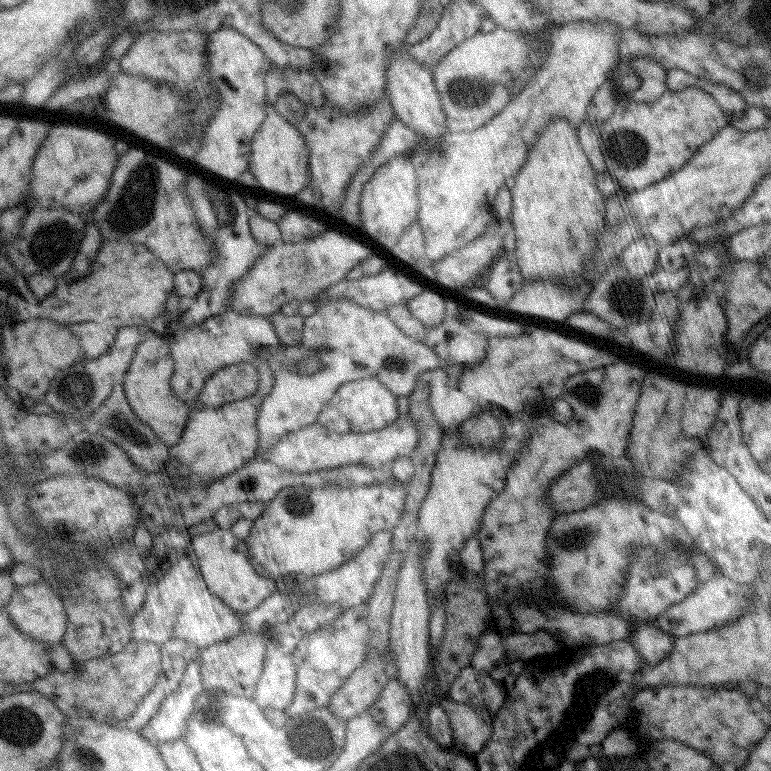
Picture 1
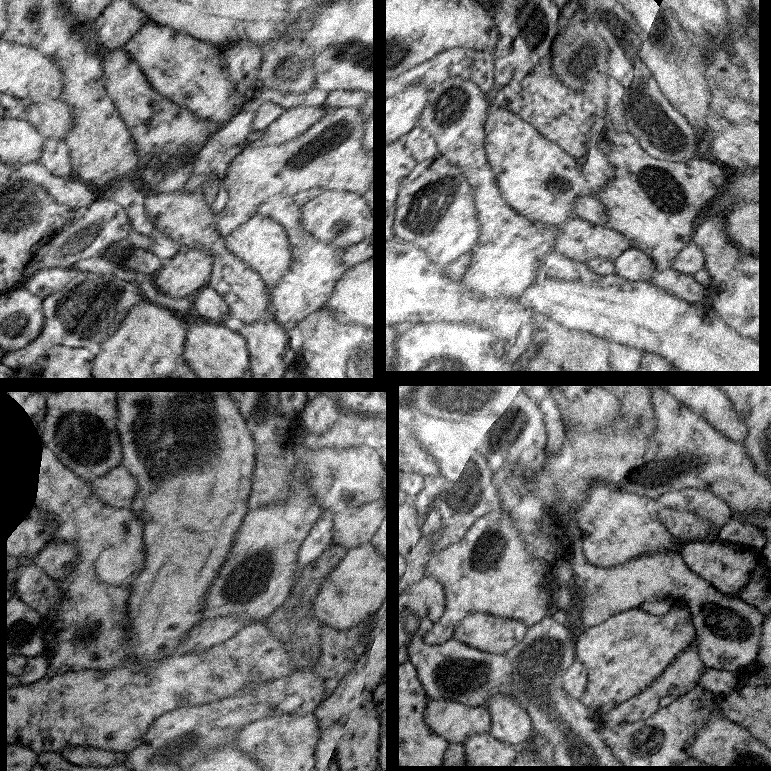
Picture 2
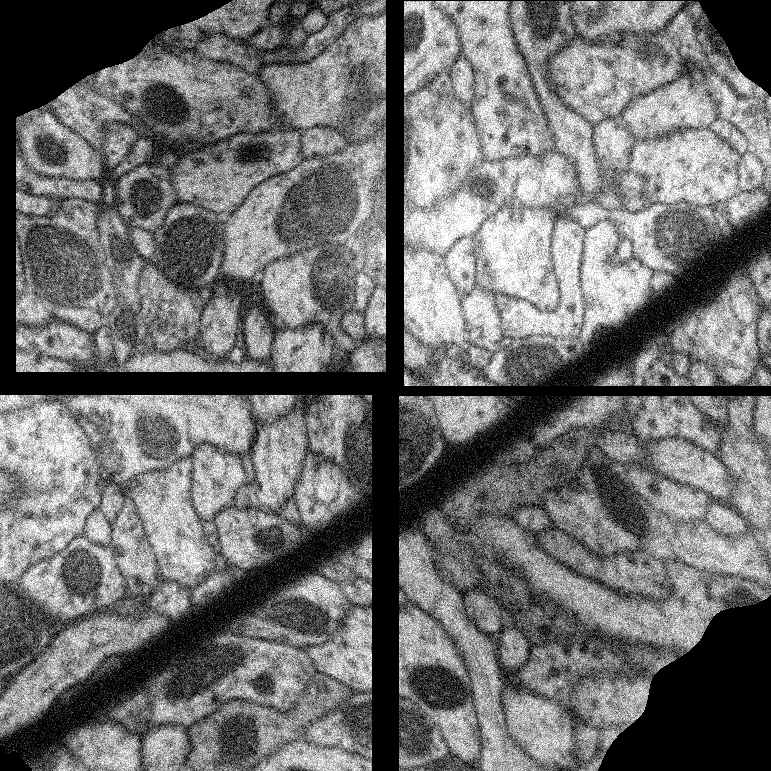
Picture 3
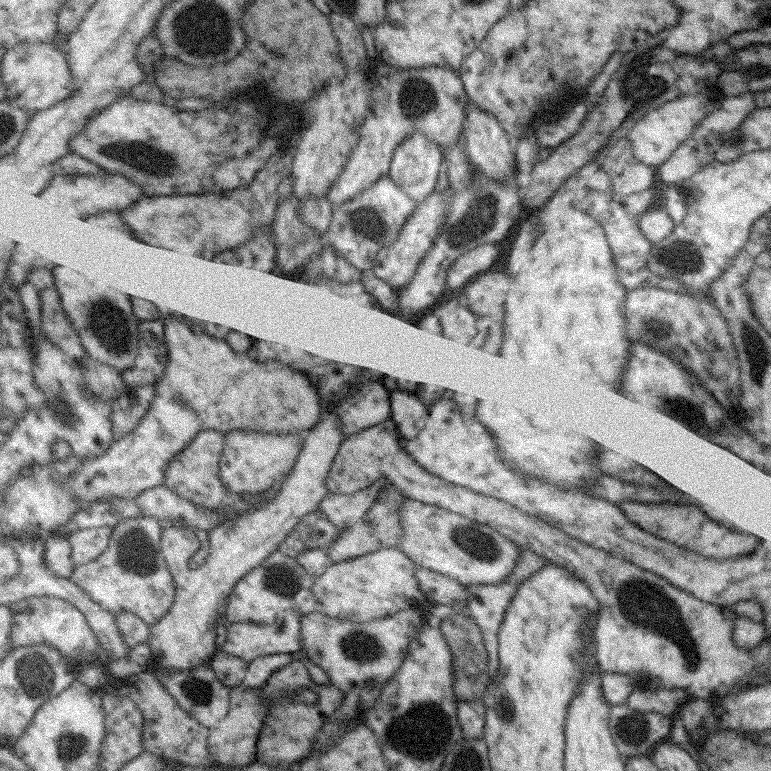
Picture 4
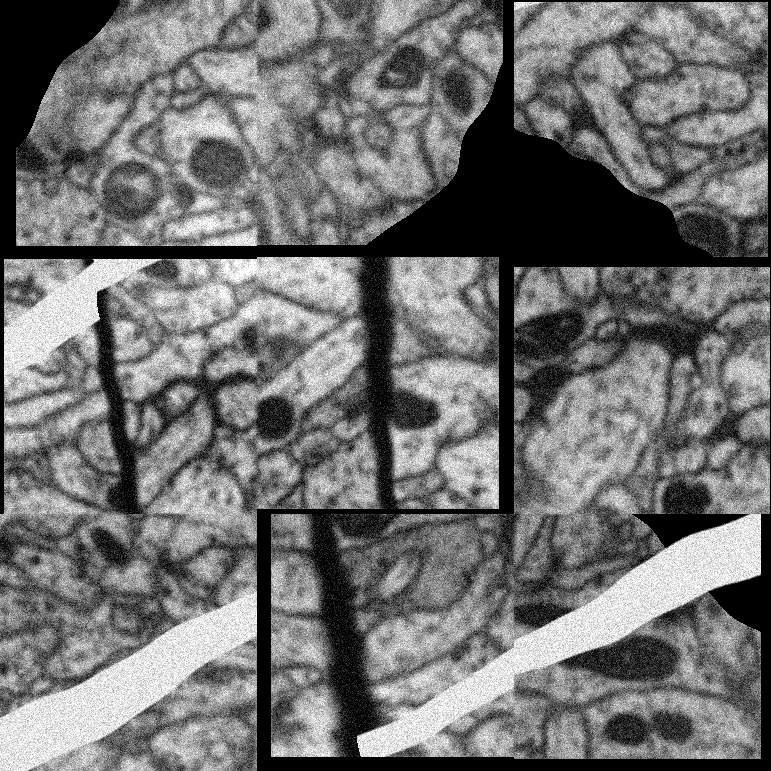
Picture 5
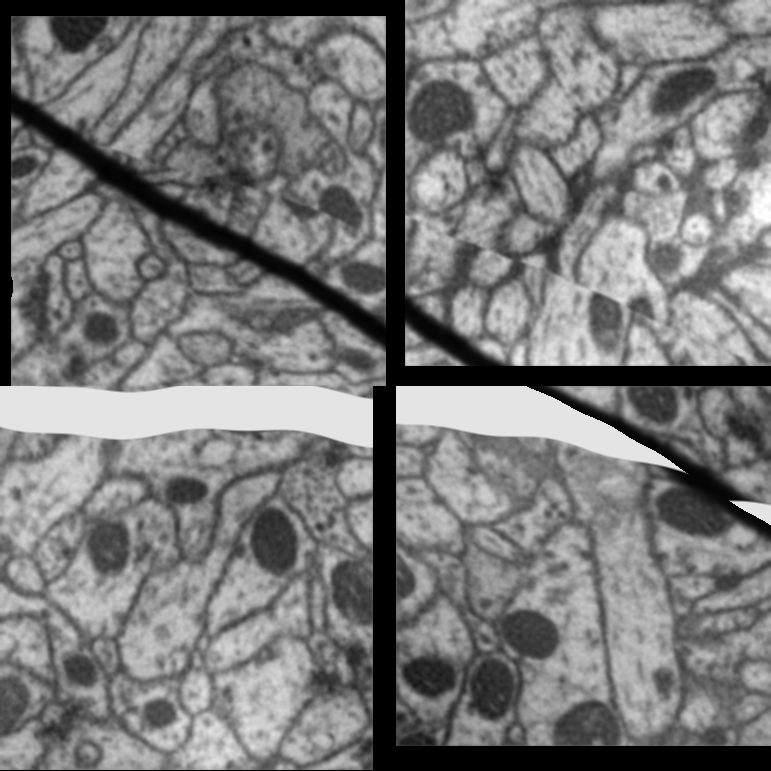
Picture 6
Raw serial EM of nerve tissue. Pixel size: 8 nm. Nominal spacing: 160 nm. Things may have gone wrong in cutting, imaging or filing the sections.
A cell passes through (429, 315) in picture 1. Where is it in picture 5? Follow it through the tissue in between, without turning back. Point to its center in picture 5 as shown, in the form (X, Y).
(178, 397)

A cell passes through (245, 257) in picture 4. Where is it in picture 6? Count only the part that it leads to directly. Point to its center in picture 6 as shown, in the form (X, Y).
(206, 279)

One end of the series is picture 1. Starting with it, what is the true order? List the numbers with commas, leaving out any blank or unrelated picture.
1, 5, 4, 6, 2, 3

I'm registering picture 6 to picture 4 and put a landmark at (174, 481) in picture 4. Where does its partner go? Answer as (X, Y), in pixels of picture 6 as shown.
(148, 447)

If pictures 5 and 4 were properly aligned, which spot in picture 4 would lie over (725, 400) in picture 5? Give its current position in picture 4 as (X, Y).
(636, 169)

